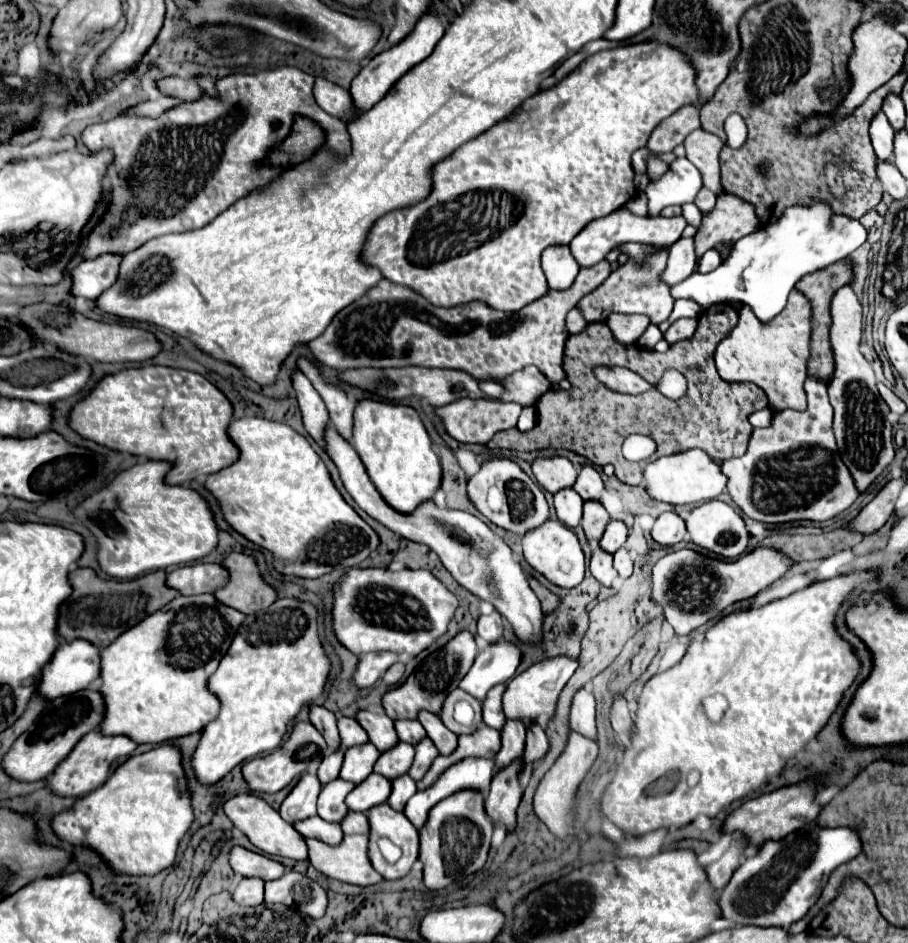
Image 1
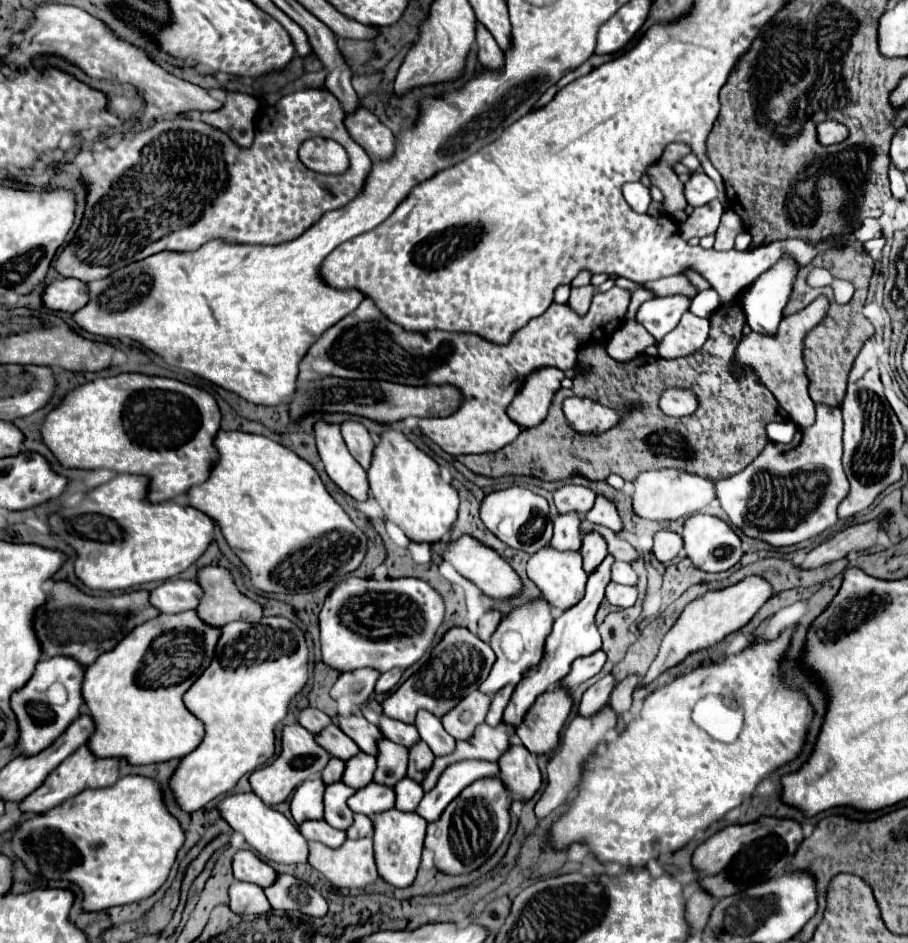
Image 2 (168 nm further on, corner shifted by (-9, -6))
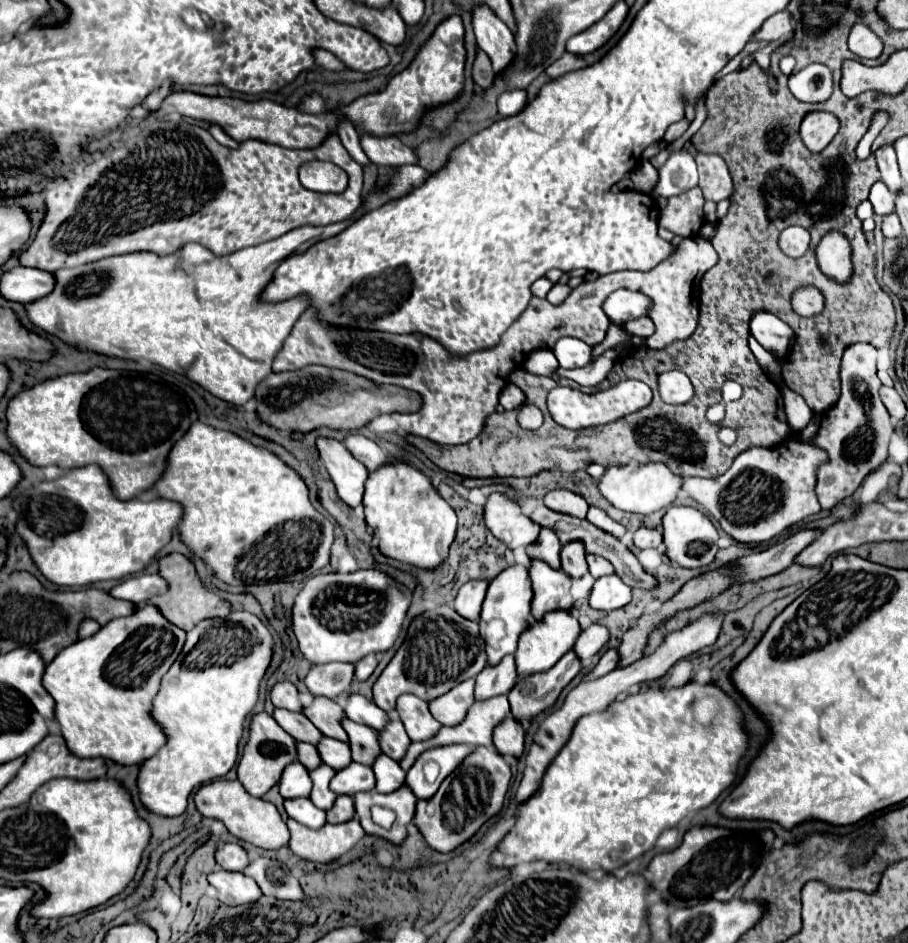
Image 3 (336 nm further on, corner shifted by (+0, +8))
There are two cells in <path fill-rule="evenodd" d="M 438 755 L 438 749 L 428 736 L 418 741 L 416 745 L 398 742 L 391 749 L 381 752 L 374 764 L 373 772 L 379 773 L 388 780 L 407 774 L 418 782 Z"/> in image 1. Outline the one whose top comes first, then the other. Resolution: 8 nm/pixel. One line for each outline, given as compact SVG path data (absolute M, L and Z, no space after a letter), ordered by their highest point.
M428 736L418 741L413 747L415 749L414 761L408 769L407 775L410 775L412 780L418 782L420 778L424 777L434 759L439 755L439 751Z
M398 742L391 749L381 752L374 764L373 772L391 780L408 773L408 769L414 761L415 749L413 745Z

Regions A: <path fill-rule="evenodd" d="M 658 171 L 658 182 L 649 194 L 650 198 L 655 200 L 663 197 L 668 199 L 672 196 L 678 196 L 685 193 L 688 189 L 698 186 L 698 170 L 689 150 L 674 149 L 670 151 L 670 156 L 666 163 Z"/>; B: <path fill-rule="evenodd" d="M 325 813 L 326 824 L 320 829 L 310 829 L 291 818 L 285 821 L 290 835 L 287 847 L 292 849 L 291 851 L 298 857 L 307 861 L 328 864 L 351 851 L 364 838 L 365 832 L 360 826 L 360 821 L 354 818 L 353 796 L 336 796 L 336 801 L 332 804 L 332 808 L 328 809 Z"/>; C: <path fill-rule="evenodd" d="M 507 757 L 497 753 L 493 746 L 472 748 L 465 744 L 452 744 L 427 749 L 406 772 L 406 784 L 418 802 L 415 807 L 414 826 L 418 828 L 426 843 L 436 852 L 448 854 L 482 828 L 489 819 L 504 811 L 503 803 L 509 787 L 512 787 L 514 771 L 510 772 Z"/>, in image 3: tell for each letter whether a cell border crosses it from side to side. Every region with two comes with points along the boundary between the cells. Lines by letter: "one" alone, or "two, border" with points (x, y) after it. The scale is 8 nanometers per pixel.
A: one
B: two, border (353, 818), (339, 823), (326, 822)
C: two, border (473, 748), (443, 779), (431, 796), (427, 799), (418, 800)

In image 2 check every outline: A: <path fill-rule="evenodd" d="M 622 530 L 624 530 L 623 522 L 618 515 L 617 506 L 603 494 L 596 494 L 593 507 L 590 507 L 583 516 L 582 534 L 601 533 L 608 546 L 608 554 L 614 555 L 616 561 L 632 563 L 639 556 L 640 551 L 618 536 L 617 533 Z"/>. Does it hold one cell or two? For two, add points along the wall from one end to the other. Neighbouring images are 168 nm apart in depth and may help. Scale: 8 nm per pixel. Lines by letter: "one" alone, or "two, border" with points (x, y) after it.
A: two, border (583, 521), (601, 524), (616, 533)

